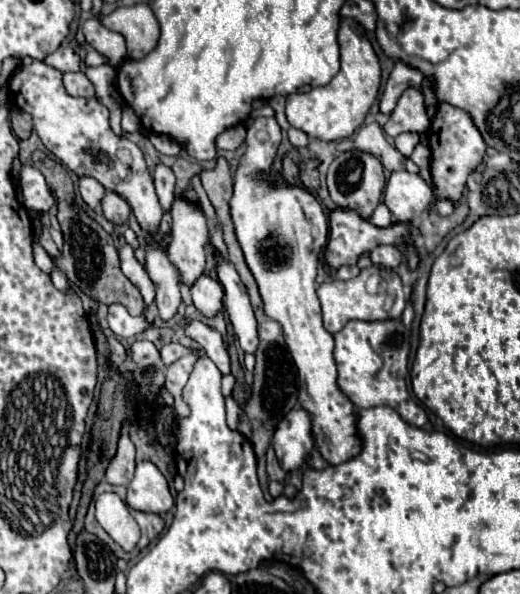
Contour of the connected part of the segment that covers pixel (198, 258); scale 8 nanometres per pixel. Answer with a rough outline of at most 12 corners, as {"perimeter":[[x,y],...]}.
{"perimeter":[[175,195],[169,259],[185,285],[205,269],[207,217]]}

